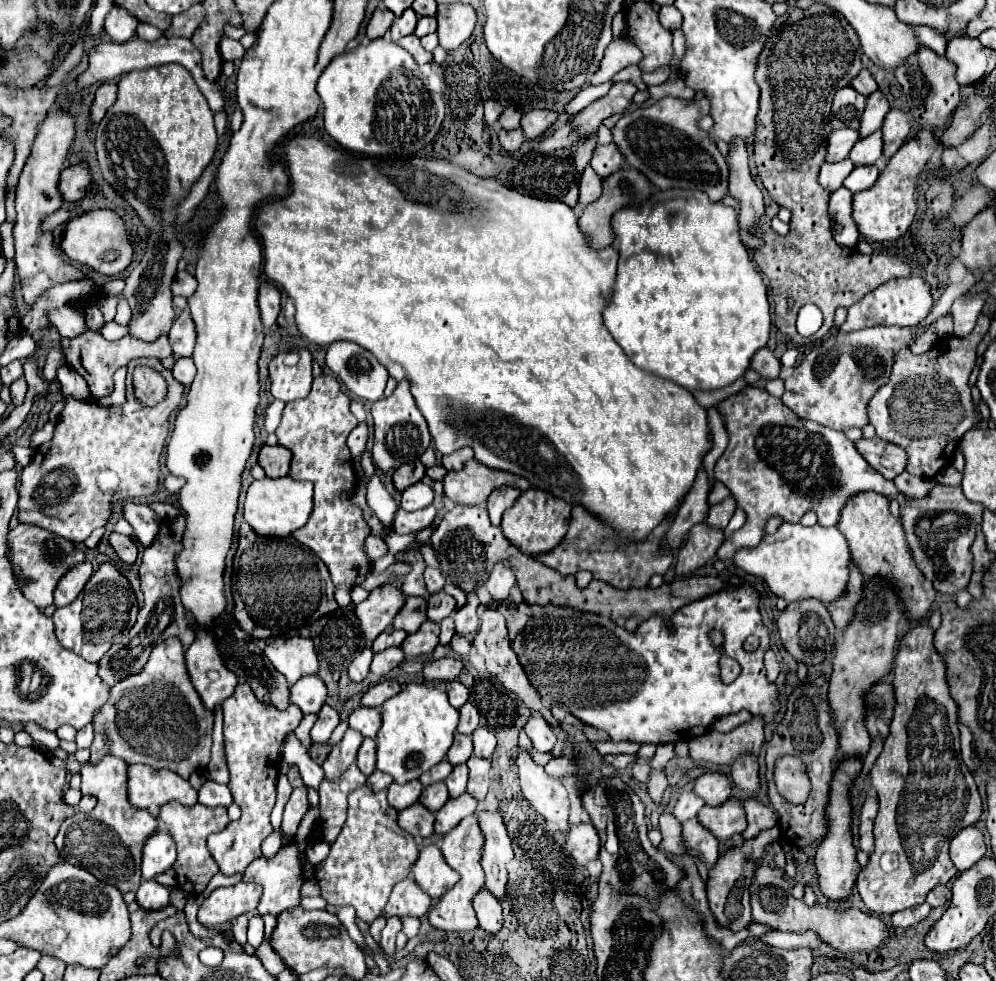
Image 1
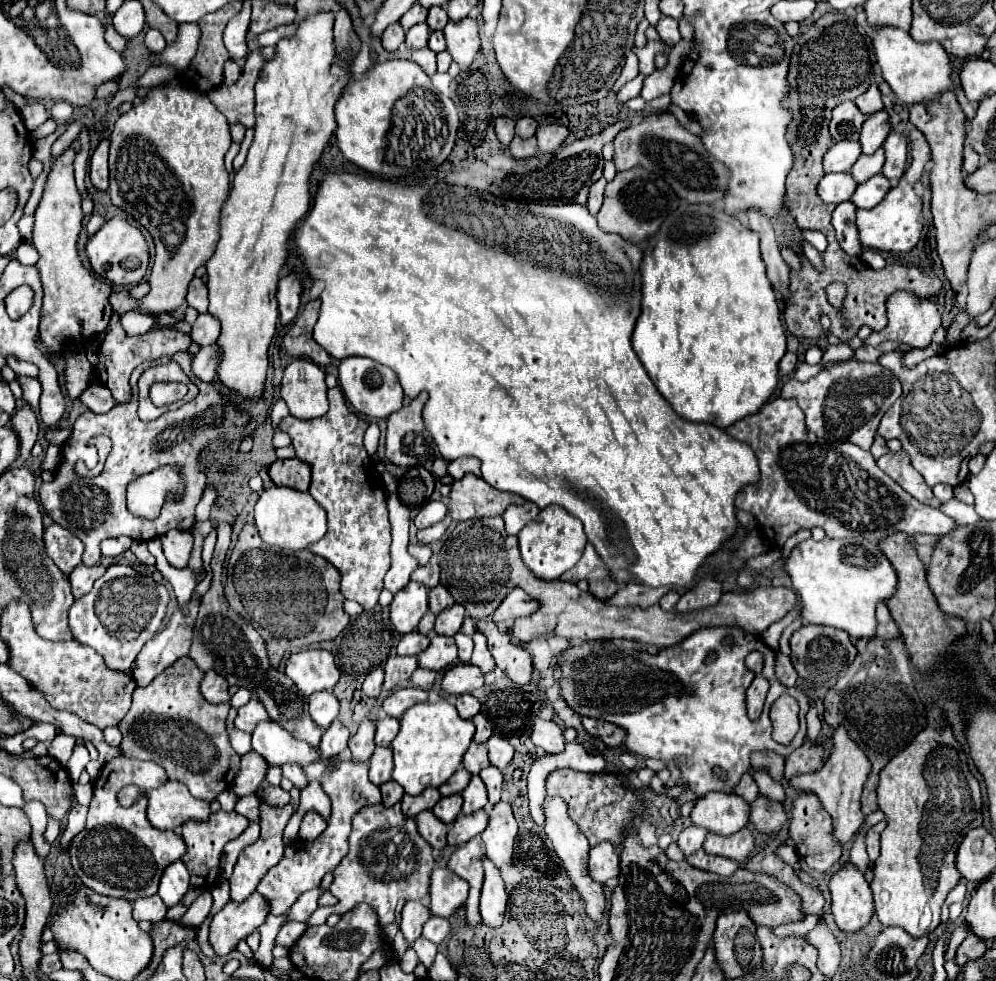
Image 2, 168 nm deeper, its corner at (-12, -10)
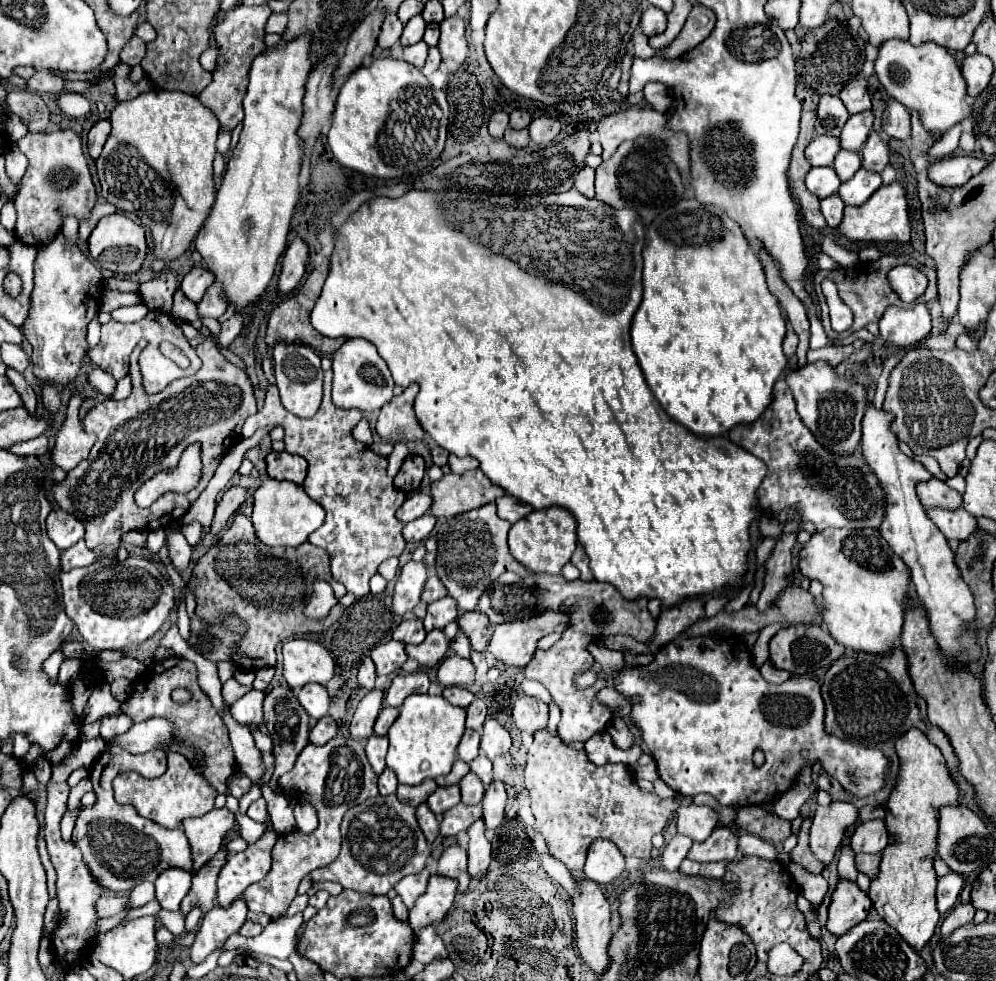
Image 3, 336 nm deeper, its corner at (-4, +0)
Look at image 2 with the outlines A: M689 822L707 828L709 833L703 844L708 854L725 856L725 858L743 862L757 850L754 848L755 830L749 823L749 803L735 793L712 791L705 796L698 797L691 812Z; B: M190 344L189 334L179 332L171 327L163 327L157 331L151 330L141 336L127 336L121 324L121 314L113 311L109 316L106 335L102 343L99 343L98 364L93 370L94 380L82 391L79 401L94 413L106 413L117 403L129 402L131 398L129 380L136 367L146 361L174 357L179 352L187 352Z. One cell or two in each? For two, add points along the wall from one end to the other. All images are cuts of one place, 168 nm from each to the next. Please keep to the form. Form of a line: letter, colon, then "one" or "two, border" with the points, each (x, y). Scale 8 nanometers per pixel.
A: two, border (749, 825), (744, 825), (729, 835), (709, 833)
B: two, border (94, 380), (101, 383), (117, 402)

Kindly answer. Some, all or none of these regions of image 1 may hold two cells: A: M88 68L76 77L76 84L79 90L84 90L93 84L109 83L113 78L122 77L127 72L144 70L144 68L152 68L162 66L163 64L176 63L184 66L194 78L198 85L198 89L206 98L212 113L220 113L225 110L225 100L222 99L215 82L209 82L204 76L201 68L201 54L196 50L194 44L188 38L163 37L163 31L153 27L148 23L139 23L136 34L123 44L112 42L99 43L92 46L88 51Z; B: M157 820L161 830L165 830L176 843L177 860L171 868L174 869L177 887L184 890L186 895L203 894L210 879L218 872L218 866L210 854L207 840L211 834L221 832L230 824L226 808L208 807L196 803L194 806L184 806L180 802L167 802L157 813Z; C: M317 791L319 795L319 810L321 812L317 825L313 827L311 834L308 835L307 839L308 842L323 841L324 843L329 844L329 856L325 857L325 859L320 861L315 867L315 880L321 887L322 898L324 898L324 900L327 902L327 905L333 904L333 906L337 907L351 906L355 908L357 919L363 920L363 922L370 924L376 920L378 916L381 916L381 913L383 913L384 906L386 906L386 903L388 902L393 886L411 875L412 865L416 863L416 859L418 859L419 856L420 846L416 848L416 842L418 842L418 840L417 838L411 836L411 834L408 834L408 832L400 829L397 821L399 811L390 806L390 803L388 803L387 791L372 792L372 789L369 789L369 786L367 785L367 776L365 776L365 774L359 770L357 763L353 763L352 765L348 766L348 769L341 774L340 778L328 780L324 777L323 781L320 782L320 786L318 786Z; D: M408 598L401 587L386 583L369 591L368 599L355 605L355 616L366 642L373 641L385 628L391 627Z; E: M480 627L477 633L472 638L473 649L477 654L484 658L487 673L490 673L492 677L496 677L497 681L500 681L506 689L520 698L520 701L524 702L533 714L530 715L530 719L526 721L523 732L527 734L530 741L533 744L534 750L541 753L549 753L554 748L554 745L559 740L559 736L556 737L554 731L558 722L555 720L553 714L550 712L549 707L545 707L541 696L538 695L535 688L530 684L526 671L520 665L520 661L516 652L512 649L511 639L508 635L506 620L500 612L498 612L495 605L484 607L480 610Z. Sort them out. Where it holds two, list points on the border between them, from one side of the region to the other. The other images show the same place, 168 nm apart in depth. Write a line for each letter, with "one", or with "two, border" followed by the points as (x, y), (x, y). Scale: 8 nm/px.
A: two, border (136, 34), (143, 39), (149, 40), (162, 37)
B: one
C: two, border (366, 785), (361, 785), (354, 789), (347, 796), (346, 819), (335, 839), (329, 845)
D: one
E: two, border (533, 713), (538, 712), (554, 728)

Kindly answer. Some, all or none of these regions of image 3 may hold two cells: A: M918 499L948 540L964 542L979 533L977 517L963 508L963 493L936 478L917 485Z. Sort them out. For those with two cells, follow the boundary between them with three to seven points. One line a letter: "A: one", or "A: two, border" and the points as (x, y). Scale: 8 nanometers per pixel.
A: two, border (962, 507), (955, 510), (943, 508), (927, 509)

